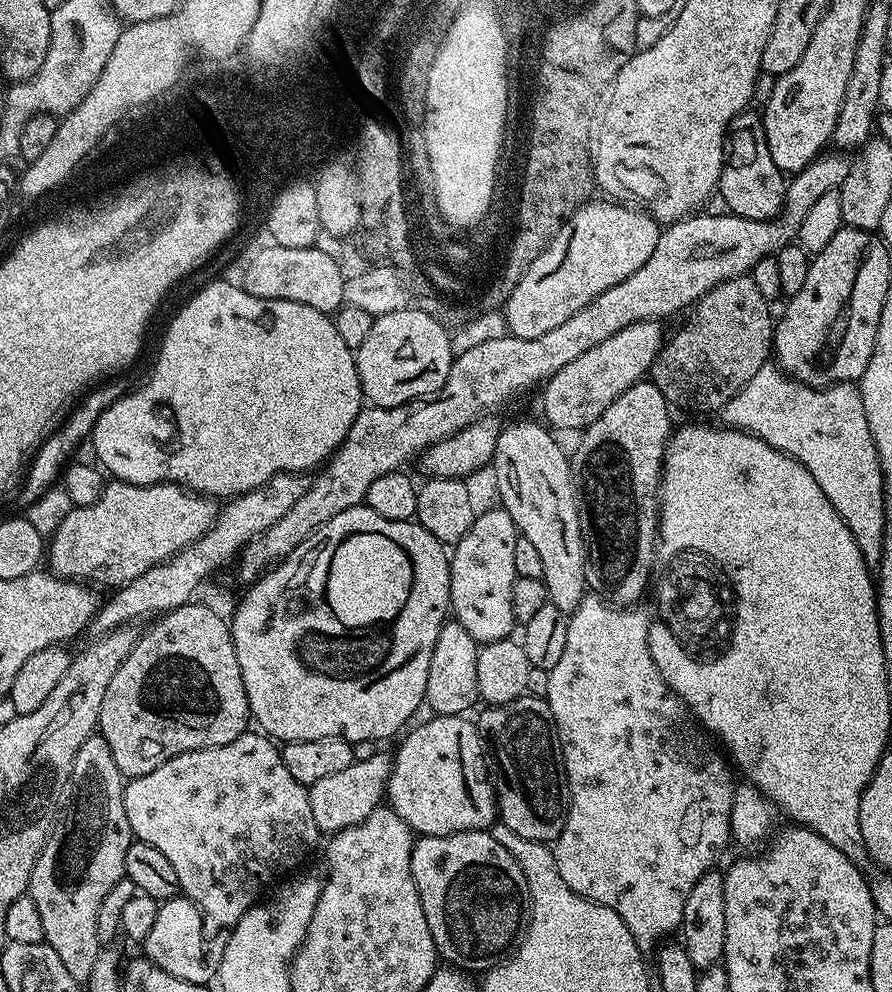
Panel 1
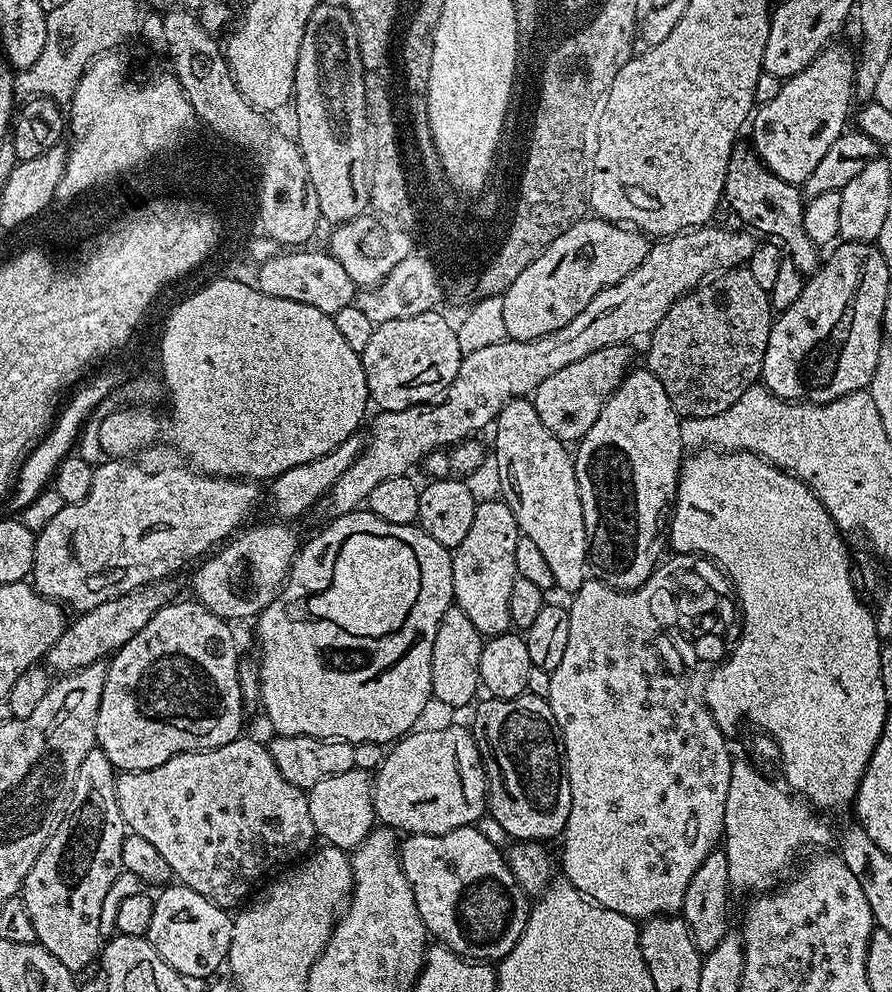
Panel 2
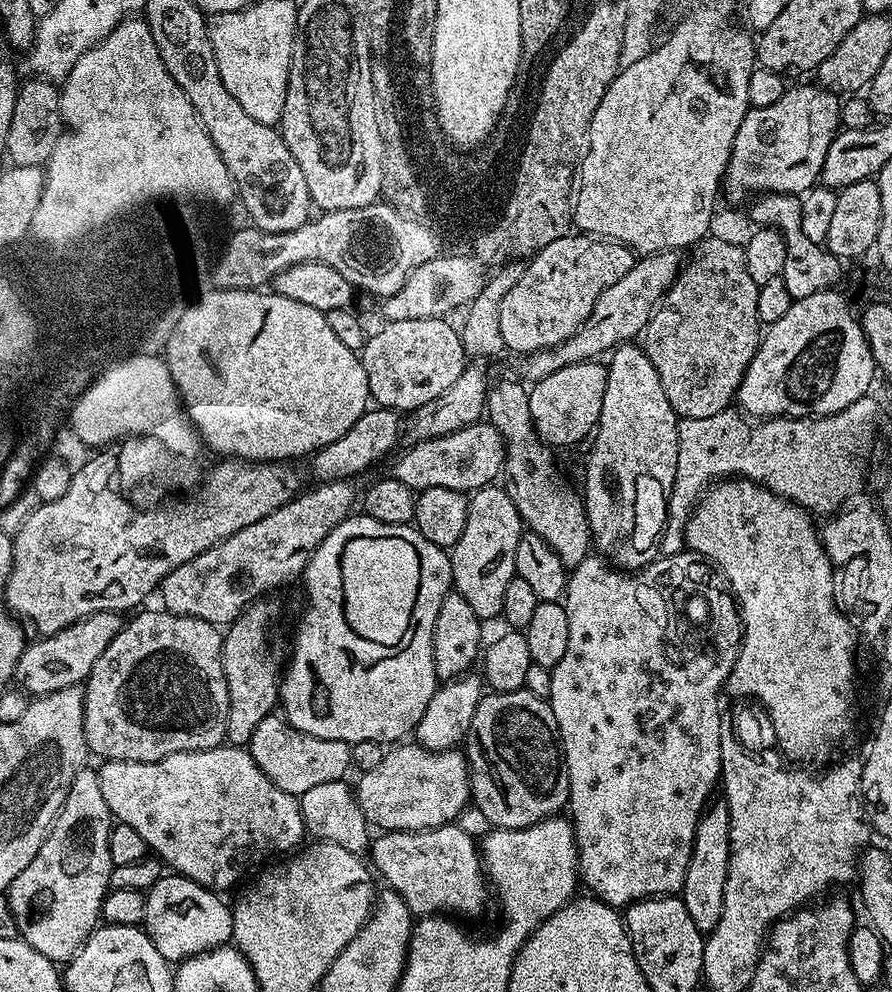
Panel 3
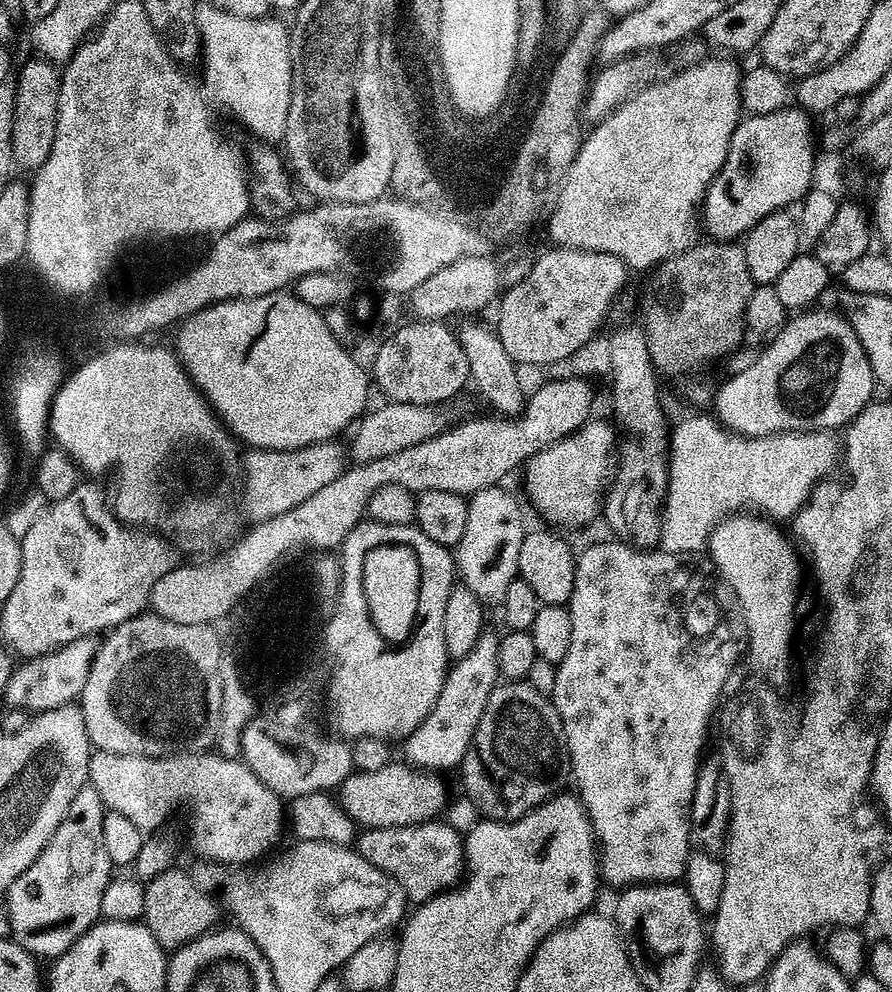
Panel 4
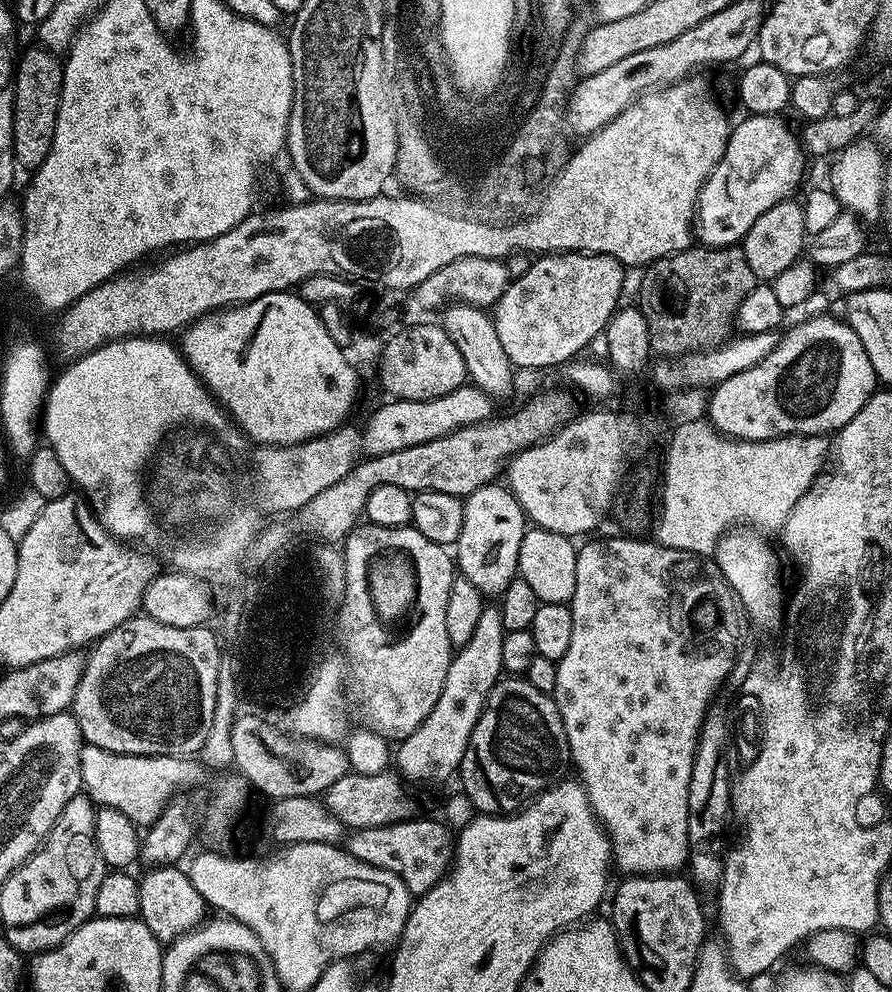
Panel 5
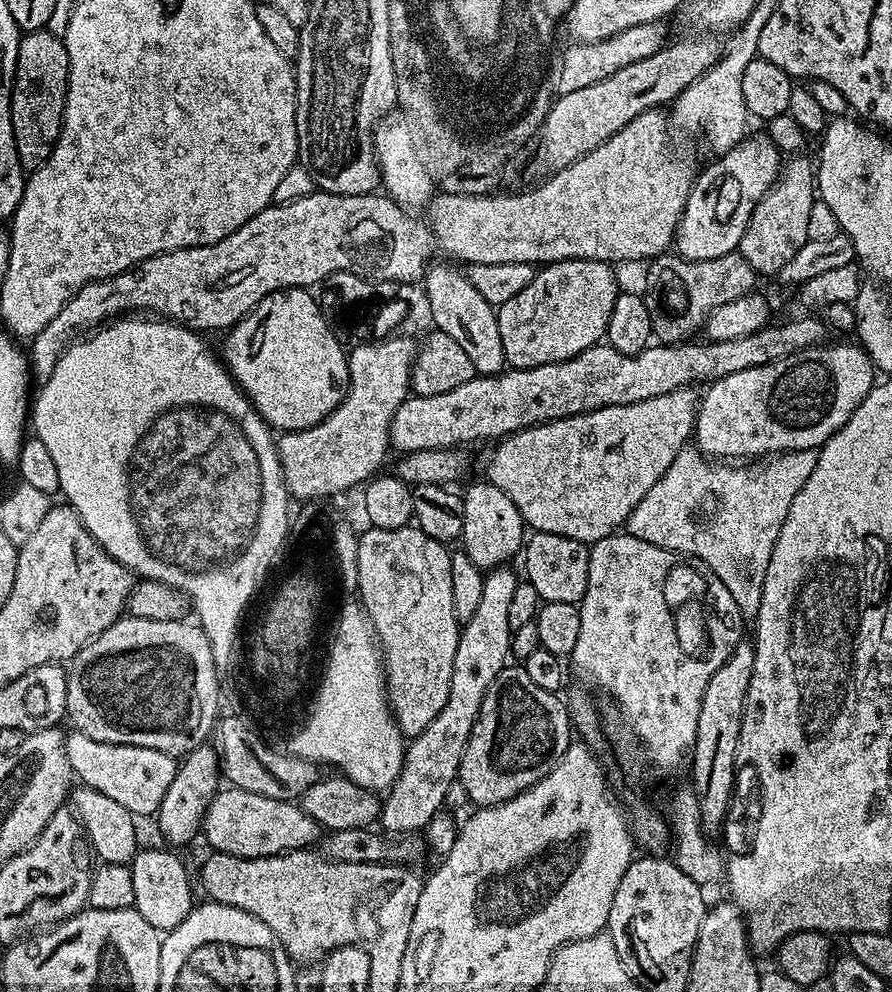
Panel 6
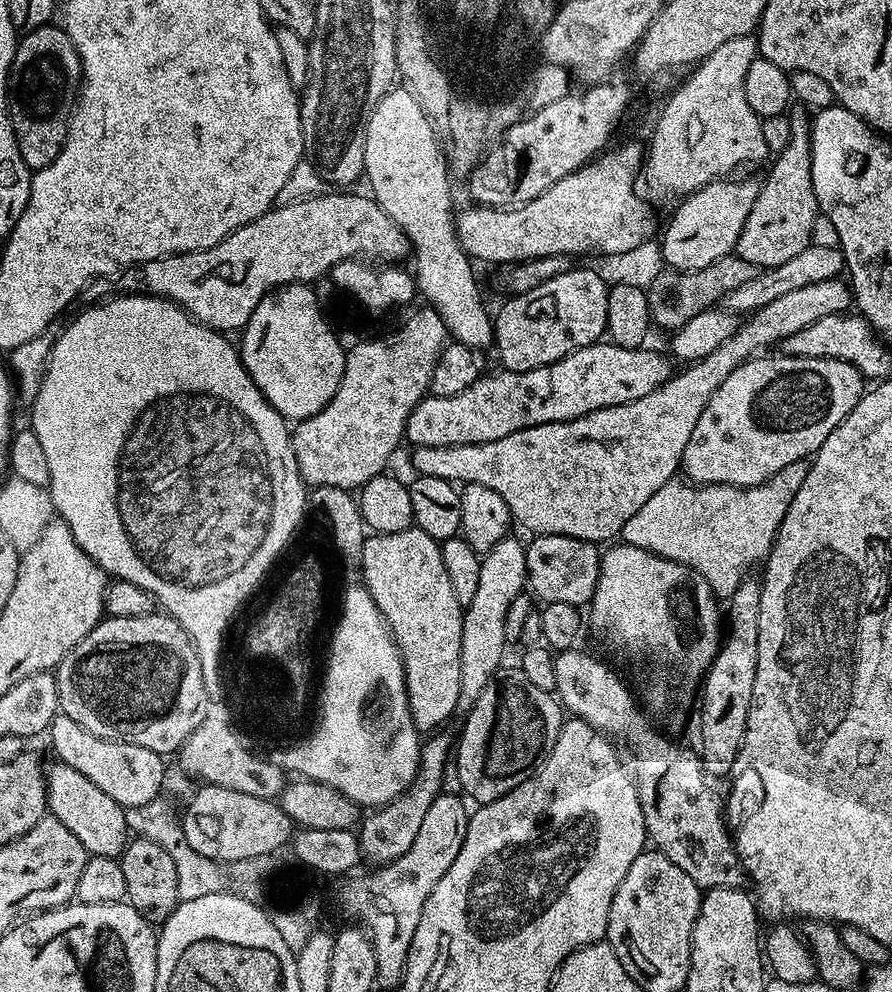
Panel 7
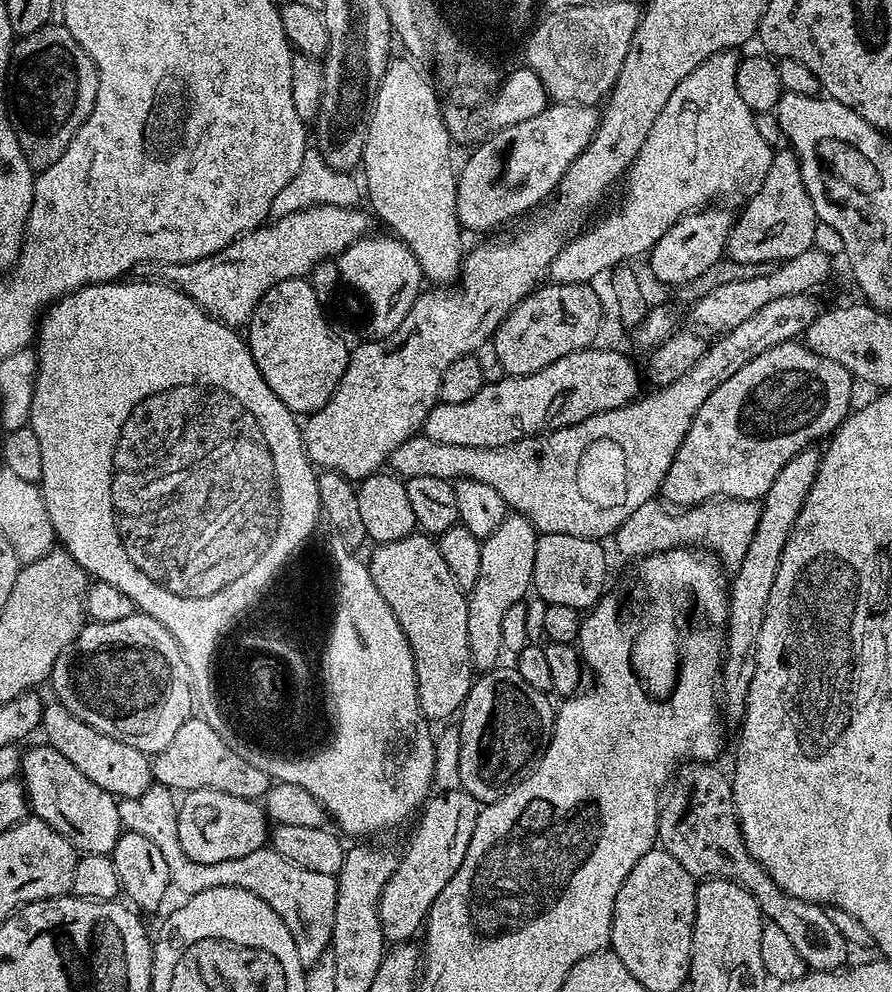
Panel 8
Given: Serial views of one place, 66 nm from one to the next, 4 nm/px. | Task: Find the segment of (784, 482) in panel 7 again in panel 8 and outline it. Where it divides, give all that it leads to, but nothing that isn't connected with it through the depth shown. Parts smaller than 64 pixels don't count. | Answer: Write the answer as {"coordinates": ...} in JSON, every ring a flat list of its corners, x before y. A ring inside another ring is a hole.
{"coordinates":[[717,498,704,504,693,504,683,510,668,510,672,512,663,512,660,504,659,499,654,499,646,502,646,506,638,506,638,510,634,510,634,514,630,514,630,518,618,526,614,541,622,555,643,558,671,548,691,546,714,554,725,569,732,570,742,562,760,521,761,505,754,500]]}

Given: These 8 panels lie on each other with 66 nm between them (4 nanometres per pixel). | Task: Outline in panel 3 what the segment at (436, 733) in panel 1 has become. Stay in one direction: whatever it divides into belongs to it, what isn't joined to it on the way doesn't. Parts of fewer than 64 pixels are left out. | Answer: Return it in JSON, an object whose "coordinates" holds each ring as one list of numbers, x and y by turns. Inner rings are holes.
{"coordinates":[[400,742,389,747,382,762,374,770,363,773,354,784,356,800,360,803,369,825,385,832,421,832,427,828,441,828,455,822,469,807,472,798,472,777,468,774,468,758,463,751,430,752,415,742]]}

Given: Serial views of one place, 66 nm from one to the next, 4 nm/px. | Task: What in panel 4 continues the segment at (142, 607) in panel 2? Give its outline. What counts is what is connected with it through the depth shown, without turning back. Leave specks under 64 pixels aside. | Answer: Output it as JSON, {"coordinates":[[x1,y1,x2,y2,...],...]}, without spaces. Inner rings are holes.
{"coordinates":[[83,636,66,646,55,648,52,652,17,663,12,669,12,677,2,690,2,696,9,704,7,707,35,714,73,703,86,686,86,678,92,669,97,647,97,641,93,637]]}

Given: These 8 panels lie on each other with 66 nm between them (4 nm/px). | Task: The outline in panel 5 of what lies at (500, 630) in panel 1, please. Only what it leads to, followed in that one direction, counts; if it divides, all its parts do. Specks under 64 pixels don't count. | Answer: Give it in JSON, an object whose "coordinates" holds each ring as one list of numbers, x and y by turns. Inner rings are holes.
{"coordinates":[[493,482,474,490,464,500,462,534,458,534,454,545,454,564,459,575,474,582,485,597,499,597,508,583,517,579,518,546,522,546,525,531,524,507,503,483]]}

